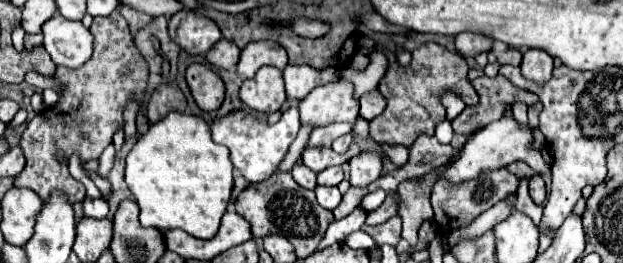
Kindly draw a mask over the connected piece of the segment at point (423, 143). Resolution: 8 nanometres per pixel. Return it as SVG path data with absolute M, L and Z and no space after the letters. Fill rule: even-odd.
M421 134L415 144L409 150L409 162L403 168L397 168L377 180L377 186L381 186L385 192L391 192L401 182L411 178L421 178L429 174L429 170L447 164L453 158L453 148L449 144L441 144L435 136Z

